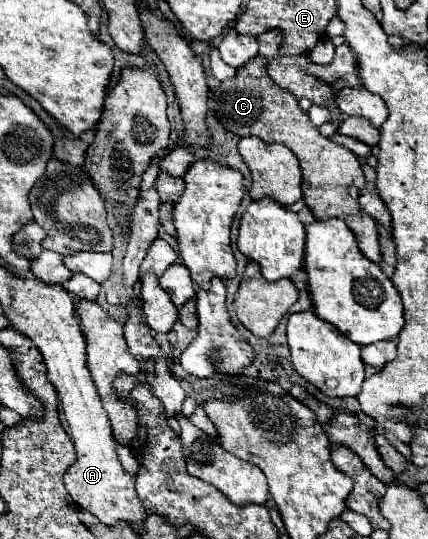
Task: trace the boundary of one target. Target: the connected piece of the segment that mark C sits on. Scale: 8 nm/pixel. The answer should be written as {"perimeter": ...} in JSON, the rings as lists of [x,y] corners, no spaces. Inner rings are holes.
{"perimeter":[[[256,55],[250,63],[246,63],[242,69],[238,69],[234,79],[222,81],[214,89],[212,99],[212,111],[218,115],[220,123],[230,129],[232,133],[240,137],[260,137],[262,141],[270,143],[282,143],[286,145],[298,159],[302,167],[302,193],[304,201],[314,213],[316,219],[330,219],[340,217],[356,235],[360,251],[374,263],[382,263],[380,253],[380,241],[378,241],[378,223],[368,217],[356,199],[350,197],[348,187],[352,185],[366,185],[362,167],[352,155],[352,151],[332,143],[330,139],[322,137],[318,133],[318,127],[312,125],[308,119],[308,113],[304,113],[298,105],[298,101],[292,97],[292,93],[286,93],[284,89],[276,89],[274,81],[268,75],[268,61],[262,55]]]}

